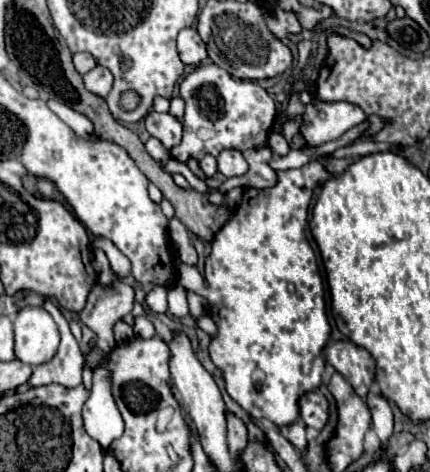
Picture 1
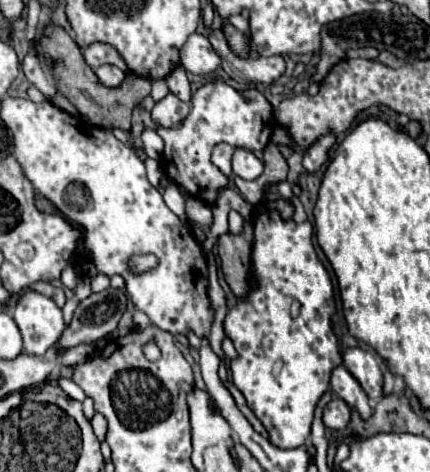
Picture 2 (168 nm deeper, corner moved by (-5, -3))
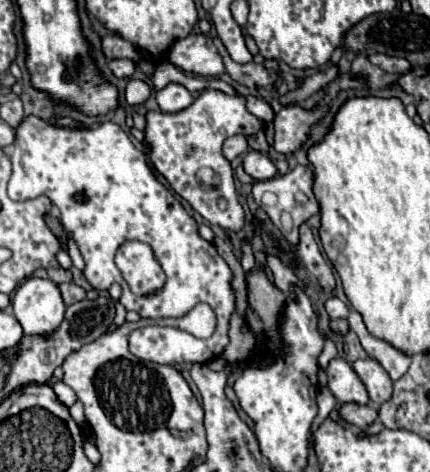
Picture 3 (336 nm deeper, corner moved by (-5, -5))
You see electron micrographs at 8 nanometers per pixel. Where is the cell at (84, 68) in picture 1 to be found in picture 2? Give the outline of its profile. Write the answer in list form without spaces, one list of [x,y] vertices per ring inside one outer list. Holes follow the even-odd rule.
[[[93,42],[89,44],[85,50],[83,50],[83,56],[85,56],[85,62],[91,66],[91,68],[99,68],[103,64],[113,64],[113,66],[119,66],[127,72],[127,66],[121,58],[121,54],[117,52],[117,48],[113,48],[111,44],[105,44],[105,42]]]

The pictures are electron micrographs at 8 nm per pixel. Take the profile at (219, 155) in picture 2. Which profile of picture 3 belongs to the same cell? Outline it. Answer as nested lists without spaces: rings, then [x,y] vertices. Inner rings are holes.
[[[231,136],[231,138],[227,138],[225,142],[223,142],[223,156],[231,162],[231,160],[235,160],[239,154],[243,154],[243,152],[247,152],[247,138],[245,136]]]

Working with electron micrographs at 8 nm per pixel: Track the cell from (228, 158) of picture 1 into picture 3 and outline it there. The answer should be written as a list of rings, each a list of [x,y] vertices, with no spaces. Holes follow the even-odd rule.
[[[251,150],[251,152],[247,152],[243,156],[243,168],[255,180],[271,180],[271,178],[277,176],[275,164],[267,156],[263,156],[263,154],[255,152],[255,150]]]

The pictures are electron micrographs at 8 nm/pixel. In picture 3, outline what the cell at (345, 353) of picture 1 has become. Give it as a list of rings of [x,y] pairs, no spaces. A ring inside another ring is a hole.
[[[365,358],[365,360],[355,360],[353,370],[357,372],[357,376],[361,378],[361,382],[365,384],[369,398],[375,406],[381,406],[383,402],[387,402],[393,394],[393,382],[389,378],[389,374],[385,372],[385,368],[373,360],[373,358]]]

